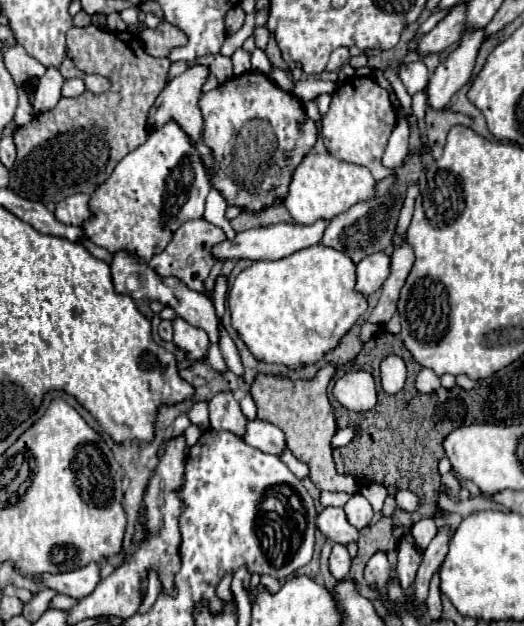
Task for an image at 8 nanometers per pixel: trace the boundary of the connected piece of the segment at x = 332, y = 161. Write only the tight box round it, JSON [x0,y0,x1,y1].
[284,154,376,224]

